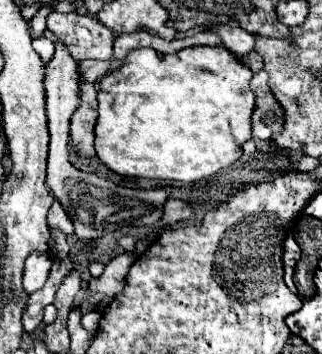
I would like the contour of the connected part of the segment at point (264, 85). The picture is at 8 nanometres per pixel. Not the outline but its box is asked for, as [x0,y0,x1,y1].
[250,70,284,142]

